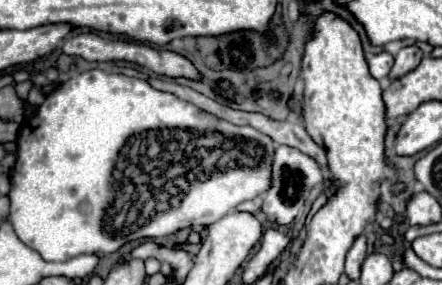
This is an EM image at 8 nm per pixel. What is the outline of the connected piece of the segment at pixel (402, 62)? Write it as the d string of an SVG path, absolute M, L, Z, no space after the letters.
M406 46L402 48L398 54L396 54L396 62L390 70L390 78L398 78L398 76L404 76L406 72L414 70L422 60L422 50L418 46Z

